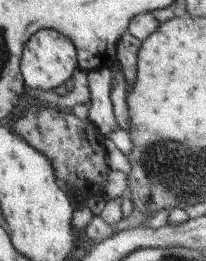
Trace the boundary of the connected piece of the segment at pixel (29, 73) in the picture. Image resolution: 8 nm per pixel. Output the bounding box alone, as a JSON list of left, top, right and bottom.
[21,30,81,92]

